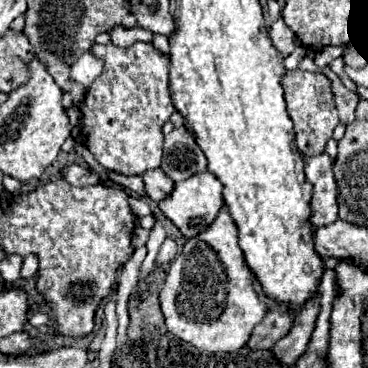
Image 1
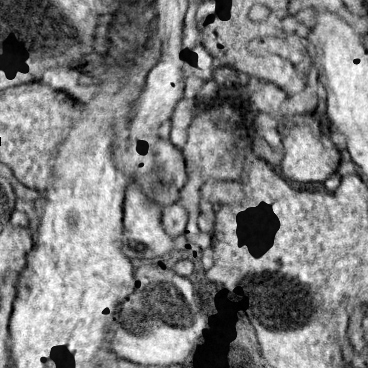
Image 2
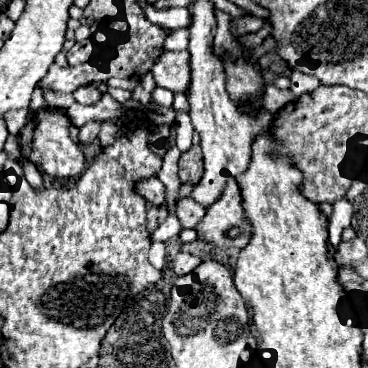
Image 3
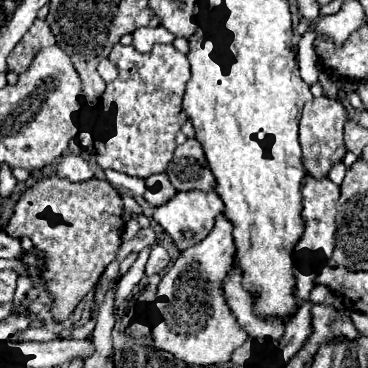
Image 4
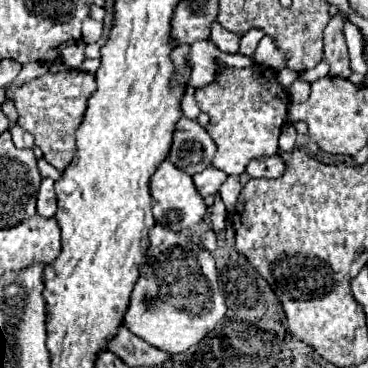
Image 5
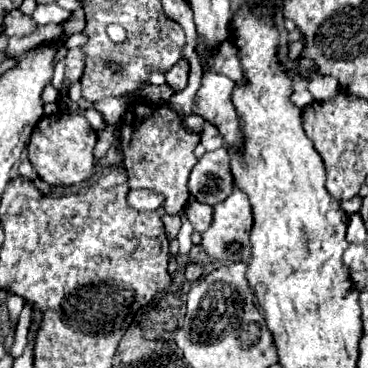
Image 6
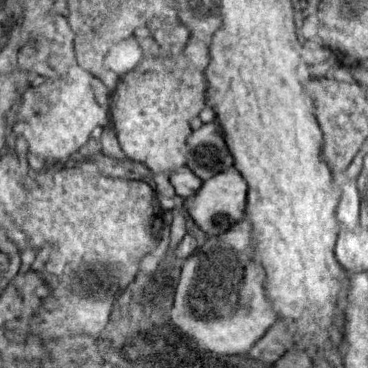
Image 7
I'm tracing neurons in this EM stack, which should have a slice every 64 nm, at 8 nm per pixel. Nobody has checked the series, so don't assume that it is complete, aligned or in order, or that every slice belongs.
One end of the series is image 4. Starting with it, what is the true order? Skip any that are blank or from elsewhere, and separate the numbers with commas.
4, 1, 7, 5, 6, 2, 3

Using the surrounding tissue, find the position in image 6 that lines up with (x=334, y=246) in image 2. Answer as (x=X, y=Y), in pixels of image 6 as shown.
(x=43, y=251)

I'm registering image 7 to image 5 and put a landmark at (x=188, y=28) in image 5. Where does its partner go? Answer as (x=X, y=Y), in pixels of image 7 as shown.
(x=210, y=32)

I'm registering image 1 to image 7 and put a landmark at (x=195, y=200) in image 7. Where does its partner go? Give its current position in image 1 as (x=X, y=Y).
(x=172, y=203)

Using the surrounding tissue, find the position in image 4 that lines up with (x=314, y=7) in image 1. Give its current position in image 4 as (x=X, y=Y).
(x=340, y=41)

